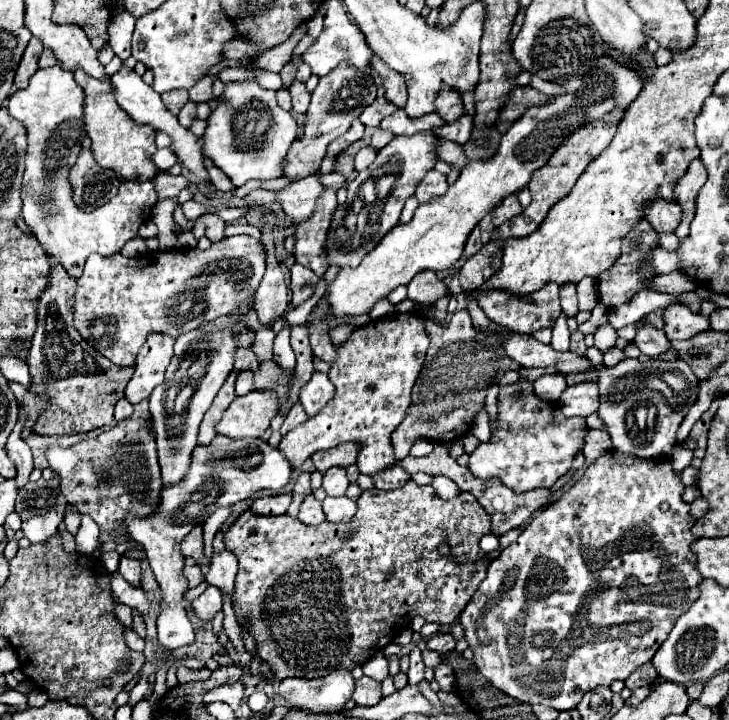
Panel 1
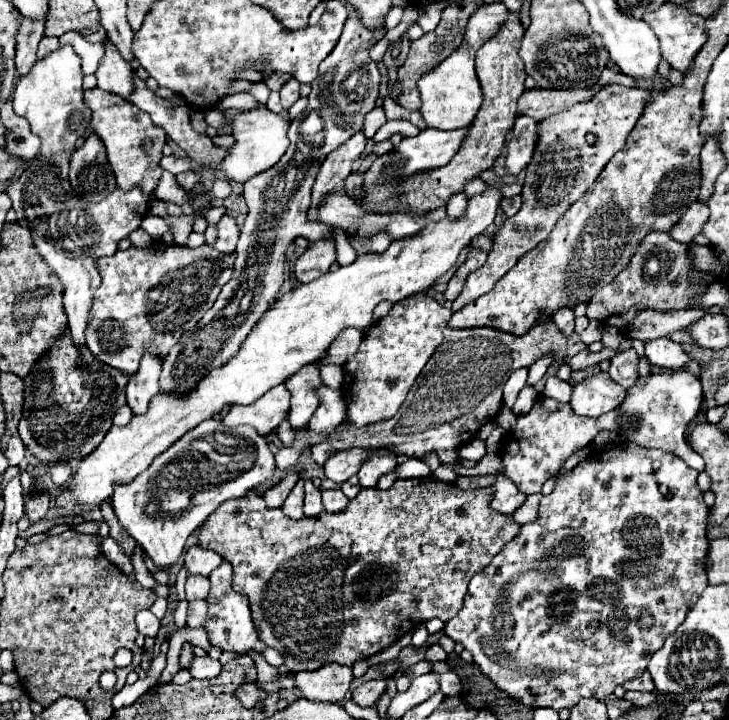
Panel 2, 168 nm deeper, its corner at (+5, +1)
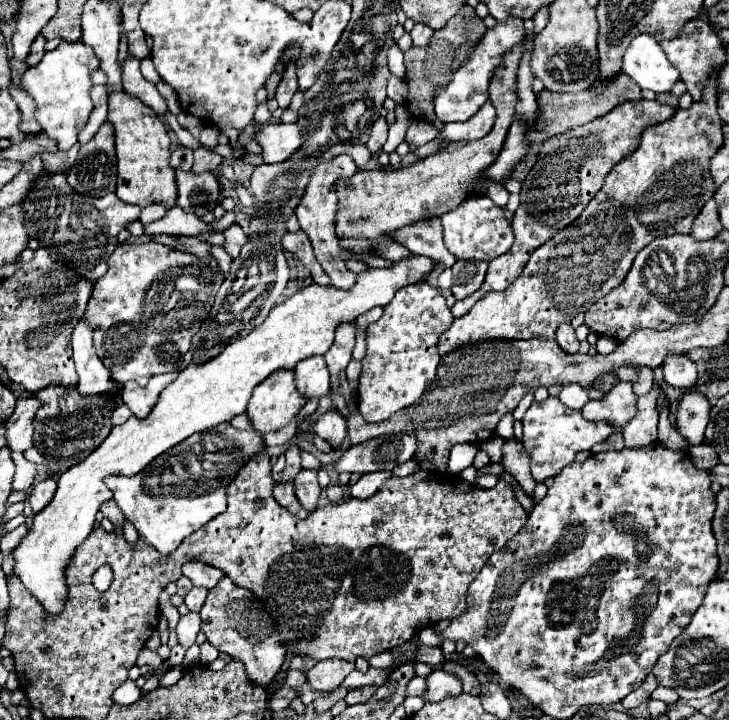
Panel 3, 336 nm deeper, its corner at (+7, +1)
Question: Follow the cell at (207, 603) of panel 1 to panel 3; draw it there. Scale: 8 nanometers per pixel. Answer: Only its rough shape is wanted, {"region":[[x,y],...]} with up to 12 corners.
{"region":[[197,612],[181,616],[177,638],[185,650],[199,634]]}

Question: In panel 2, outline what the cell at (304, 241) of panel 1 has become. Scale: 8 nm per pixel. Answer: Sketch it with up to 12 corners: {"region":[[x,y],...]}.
{"region":[[331,238],[311,242],[295,262],[295,276],[311,282],[335,262]]}

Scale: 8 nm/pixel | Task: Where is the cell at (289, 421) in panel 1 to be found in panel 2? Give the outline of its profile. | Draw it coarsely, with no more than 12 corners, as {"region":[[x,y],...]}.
{"region":[[309,364],[285,386],[291,392],[289,422],[305,428],[315,412],[319,366]]}

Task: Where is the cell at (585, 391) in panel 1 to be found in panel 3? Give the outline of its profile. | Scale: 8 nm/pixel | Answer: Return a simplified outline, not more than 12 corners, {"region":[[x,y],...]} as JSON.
{"region":[[631,382],[581,410],[585,420],[623,428],[637,414]]}

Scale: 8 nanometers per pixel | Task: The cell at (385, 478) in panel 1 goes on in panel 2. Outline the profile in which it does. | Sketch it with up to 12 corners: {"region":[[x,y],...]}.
{"region":[[419,458],[397,466],[397,478],[425,478],[429,468]]}

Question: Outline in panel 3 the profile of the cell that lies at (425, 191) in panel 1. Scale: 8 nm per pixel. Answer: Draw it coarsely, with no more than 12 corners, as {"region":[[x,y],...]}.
{"region":[[439,218],[391,234],[413,254],[445,268],[457,258],[445,248]]}

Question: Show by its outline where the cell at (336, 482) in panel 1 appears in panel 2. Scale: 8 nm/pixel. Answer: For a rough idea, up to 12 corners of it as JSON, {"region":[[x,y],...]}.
{"region":[[371,450],[335,452],[323,466],[325,478],[347,482]]}

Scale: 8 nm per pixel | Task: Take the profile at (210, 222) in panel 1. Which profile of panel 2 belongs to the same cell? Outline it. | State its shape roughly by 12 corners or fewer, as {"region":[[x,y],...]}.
{"region":[[225,214],[217,222],[213,248],[229,254],[235,250],[239,228]]}

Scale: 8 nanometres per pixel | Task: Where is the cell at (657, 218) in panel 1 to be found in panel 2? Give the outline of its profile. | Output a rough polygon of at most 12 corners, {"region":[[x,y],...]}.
{"region":[[693,204],[685,210],[669,236],[689,244],[707,222],[707,206]]}

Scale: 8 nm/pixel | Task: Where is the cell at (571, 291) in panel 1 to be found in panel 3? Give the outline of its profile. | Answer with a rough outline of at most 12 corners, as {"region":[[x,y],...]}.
{"region":[[569,322],[557,328],[555,340],[567,354],[577,354],[579,340]]}

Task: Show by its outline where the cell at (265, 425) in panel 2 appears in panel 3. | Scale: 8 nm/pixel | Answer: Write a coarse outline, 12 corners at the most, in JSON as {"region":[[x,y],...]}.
{"region":[[295,372],[263,380],[247,414],[259,432],[287,426],[305,406]]}

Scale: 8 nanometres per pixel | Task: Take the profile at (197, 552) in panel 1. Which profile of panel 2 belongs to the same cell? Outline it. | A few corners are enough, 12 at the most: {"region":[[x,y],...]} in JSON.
{"region":[[199,544],[185,552],[189,574],[209,576],[223,558]]}

